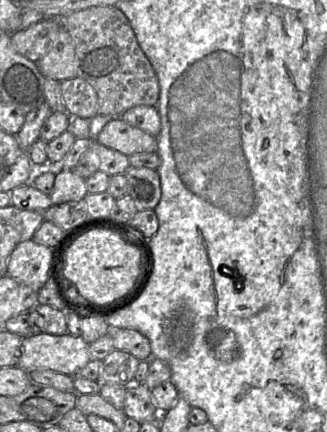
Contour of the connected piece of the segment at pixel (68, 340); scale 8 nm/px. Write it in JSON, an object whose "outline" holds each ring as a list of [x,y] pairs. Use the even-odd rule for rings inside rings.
{"outline":[[[35,332],[24,337],[17,366],[27,372],[50,369],[76,376],[90,362],[89,345],[82,338],[70,333],[52,335]]]}

